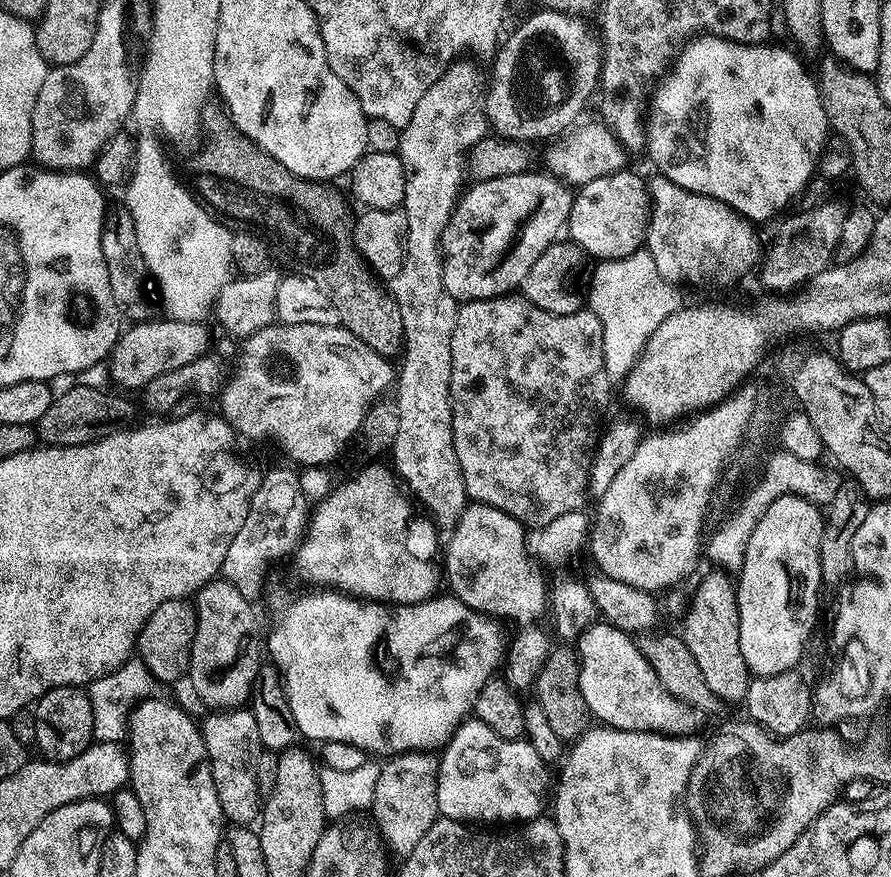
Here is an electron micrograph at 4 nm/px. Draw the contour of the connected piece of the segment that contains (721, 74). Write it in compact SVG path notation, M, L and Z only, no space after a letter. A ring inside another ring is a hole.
M696 34L687 41L689 43L684 49L675 53L671 61L672 69L660 80L656 89L651 89L650 99L646 104L646 123L644 124L644 138L646 141L646 153L652 159L655 171L659 175L670 178L678 186L690 190L694 194L702 194L730 206L740 216L759 222L768 220L775 212L783 210L788 200L794 199L804 190L809 179L811 179L818 168L820 151L824 149L824 142L830 135L828 119L824 103L820 97L819 83L810 73L804 69L805 61L791 47L779 48L776 44L761 42L759 44L739 44L734 40L727 40L722 36L711 34Z

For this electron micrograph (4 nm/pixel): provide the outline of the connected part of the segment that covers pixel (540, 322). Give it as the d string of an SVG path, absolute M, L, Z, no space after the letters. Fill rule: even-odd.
M522 294L495 296L485 300L469 300L456 309L454 334L450 338L450 402L452 403L452 433L454 454L458 454L458 466L462 470L462 482L469 501L494 506L514 517L525 529L535 530L554 522L561 514L581 511L590 500L592 460L602 435L600 419L608 408L612 396L613 377L606 370L606 358L602 354L602 322L590 310L574 314L550 314L538 310Z

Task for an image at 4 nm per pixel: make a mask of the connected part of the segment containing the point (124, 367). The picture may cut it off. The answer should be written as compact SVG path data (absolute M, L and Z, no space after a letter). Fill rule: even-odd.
M149 318L133 323L121 331L119 340L112 347L110 357L111 379L124 388L143 390L150 378L158 378L158 374L166 374L170 370L178 370L182 366L190 366L200 356L209 355L207 323L195 320L182 322L161 318Z

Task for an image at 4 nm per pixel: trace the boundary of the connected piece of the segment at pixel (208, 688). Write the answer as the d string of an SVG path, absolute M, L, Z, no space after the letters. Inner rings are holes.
M211 580L194 597L196 629L187 679L208 710L235 710L249 703L255 676L262 665L262 632L253 601L242 598L230 582Z

